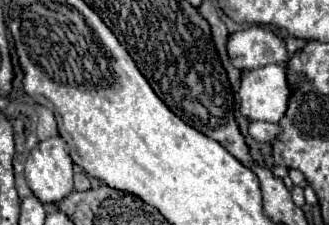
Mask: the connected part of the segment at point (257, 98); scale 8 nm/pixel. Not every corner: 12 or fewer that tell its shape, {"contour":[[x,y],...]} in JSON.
{"contour":[[285,65],[243,73],[241,113],[279,123],[291,85]]}

